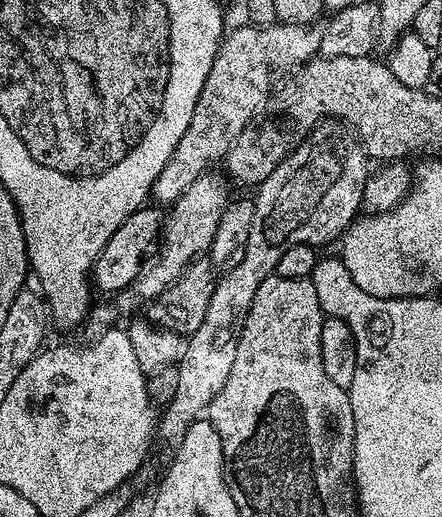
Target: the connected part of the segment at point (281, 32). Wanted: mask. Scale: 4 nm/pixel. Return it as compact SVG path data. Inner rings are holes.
M274 22L269 27L254 27L251 25L243 25L244 27L236 27L227 32L220 41L220 47L216 50L214 57L214 65L210 65L210 73L206 77L206 85L202 85L202 93L198 97L198 105L194 105L194 117L190 117L190 125L186 125L186 133L182 133L182 141L178 141L178 149L174 149L174 153L170 157L170 161L166 161L166 169L162 169L162 173L158 175L158 181L154 181L152 186L151 198L157 199L157 204L171 205L178 201L178 197L182 197L182 193L186 193L186 189L190 189L190 185L194 185L194 181L198 181L198 177L202 177L211 167L211 163L218 164L225 158L227 152L236 143L236 139L243 133L245 129L257 118L258 112L267 104L270 96L277 90L278 85L283 84L295 72L297 67L301 67L303 63L309 63L311 59L315 59L320 54L320 34L321 28L316 25L305 25L302 23L282 23Z

